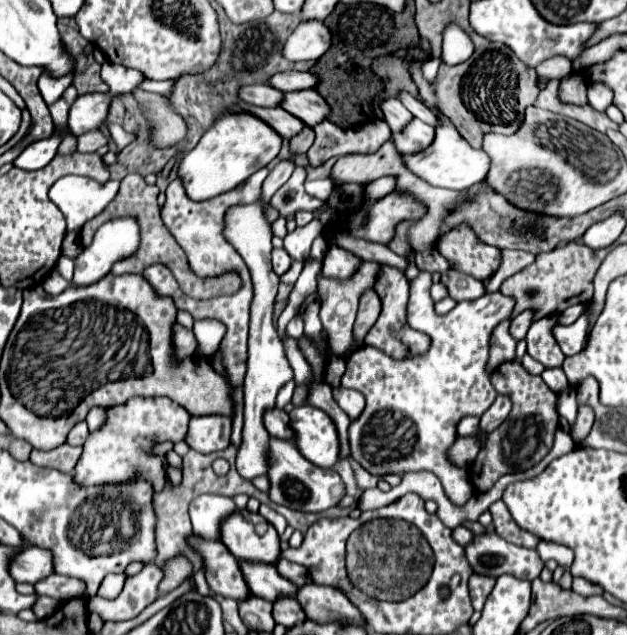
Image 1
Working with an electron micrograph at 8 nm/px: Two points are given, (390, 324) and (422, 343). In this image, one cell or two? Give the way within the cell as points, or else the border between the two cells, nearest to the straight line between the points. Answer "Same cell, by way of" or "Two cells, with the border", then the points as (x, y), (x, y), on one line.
Same cell, by way of (406, 333)

